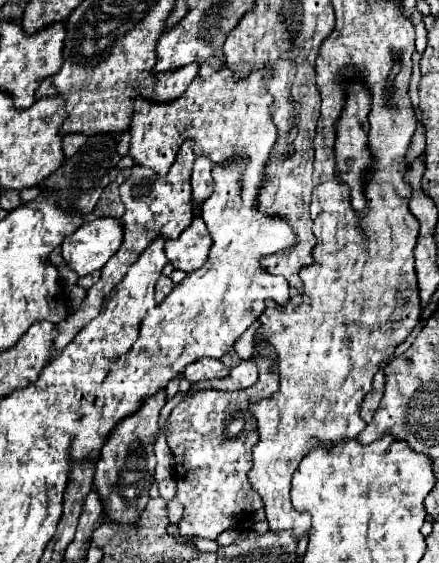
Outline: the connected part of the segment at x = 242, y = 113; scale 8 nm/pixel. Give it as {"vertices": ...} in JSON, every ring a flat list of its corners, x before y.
{"vertices":[[226,65,210,79,196,77,184,95,170,103,150,103,134,97,128,155,136,165,154,169,158,175,168,173,180,145,188,139,194,139,198,149,202,149,196,151,196,157,204,155,216,165,244,159,246,169,242,173,242,199,246,207,254,207,262,171,276,141,276,127,270,115,272,97,266,91,266,79,272,77,272,71,252,71,250,77,242,81,230,81,228,77,232,77,232,71]]}

